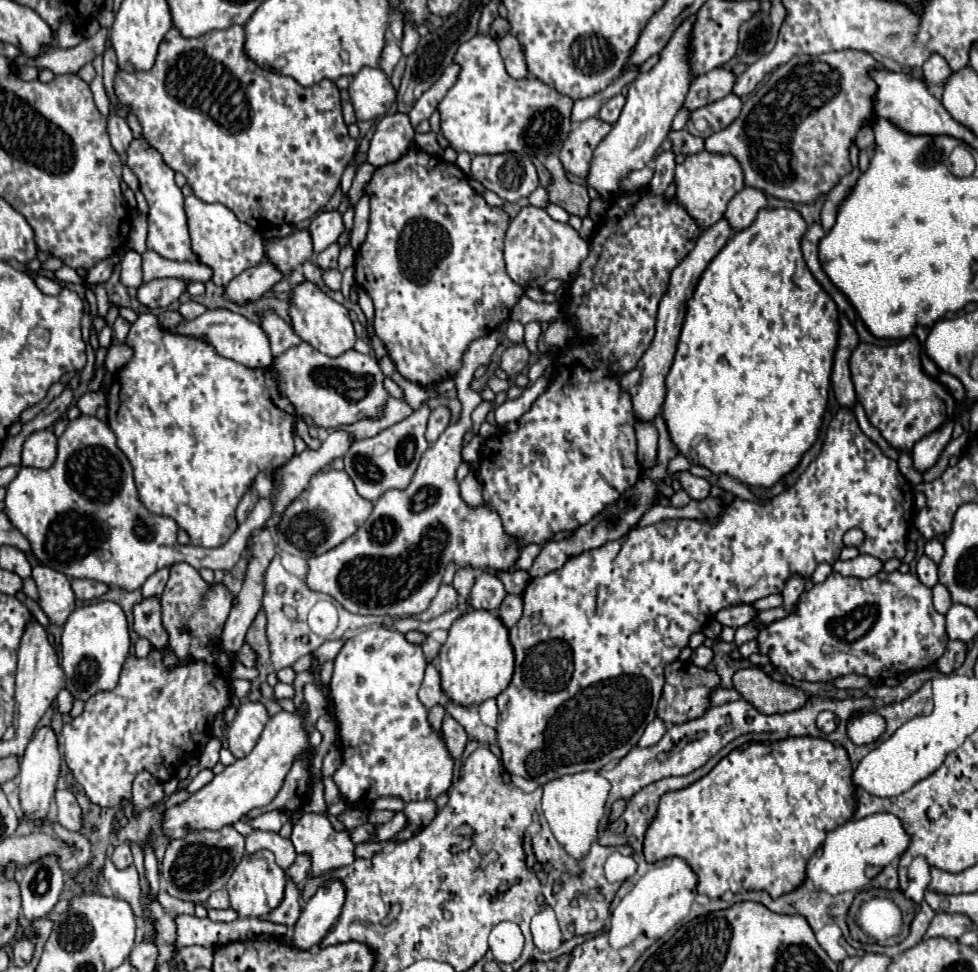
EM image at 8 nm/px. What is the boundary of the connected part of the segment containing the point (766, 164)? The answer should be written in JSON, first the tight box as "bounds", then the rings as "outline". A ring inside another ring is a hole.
{"bounds":[706,50,882,204],"outline":[[[836,50],[836,52],[824,52],[820,56],[794,56],[792,60],[788,60],[788,64],[782,64],[780,68],[776,68],[772,74],[770,74],[770,80],[766,80],[760,90],[756,94],[752,94],[744,106],[742,106],[742,114],[740,118],[736,118],[728,128],[720,130],[720,132],[714,132],[712,136],[706,138],[706,150],[708,152],[716,152],[716,154],[732,154],[734,158],[738,158],[738,162],[742,164],[744,168],[744,182],[746,186],[754,186],[754,188],[760,188],[764,190],[768,196],[774,196],[774,198],[782,198],[782,200],[790,200],[794,204],[810,204],[814,202],[820,194],[828,194],[830,188],[844,176],[852,170],[850,166],[850,160],[848,160],[848,146],[854,142],[856,138],[856,132],[858,128],[864,124],[864,122],[872,122],[872,98],[876,94],[876,84],[874,80],[868,76],[868,70],[870,68],[882,68],[882,64],[878,64],[870,54],[866,52],[860,52],[860,50]]]}

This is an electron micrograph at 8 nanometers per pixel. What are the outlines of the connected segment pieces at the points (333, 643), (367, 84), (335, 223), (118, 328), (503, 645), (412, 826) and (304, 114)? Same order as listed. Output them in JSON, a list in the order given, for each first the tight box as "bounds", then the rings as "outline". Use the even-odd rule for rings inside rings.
[{"bounds":[314,638,344,664],"outline":[[[344,638],[324,642],[324,644],[314,652],[314,656],[318,658],[318,664],[322,664],[322,662],[326,662],[326,660],[334,660],[334,658],[338,656],[338,652],[340,652],[342,646],[344,646]]]},{"bounds":[348,68,396,120],"outline":[[[362,68],[352,78],[348,94],[358,120],[374,120],[384,116],[396,100],[396,90],[380,68]]]},{"bounds":[308,212,342,254],"outline":[[[320,212],[318,218],[314,218],[308,226],[308,234],[312,236],[314,254],[320,254],[330,244],[336,242],[336,238],[342,234],[342,216],[338,212]]]},{"bounds":[112,316,130,342],"outline":[[[118,316],[118,320],[114,322],[112,330],[114,330],[114,338],[116,338],[118,342],[124,342],[126,336],[128,336],[128,332],[130,332],[130,324],[128,324],[122,316]]]},{"bounds":[438,610,514,706],"outline":[[[472,610],[454,620],[448,630],[448,640],[438,654],[438,668],[442,680],[442,692],[462,706],[478,706],[484,700],[496,698],[508,688],[514,670],[514,652],[508,640],[508,630],[502,626],[496,614],[486,610]]]},{"bounds":[390,800,436,844],"outline":[[[422,800],[422,802],[408,802],[404,808],[406,814],[406,826],[390,838],[392,844],[404,842],[408,838],[412,838],[416,832],[420,832],[424,826],[428,826],[434,820],[436,814],[436,804],[434,800]]]},{"bounds":[116,26,358,232],"outline":[[[230,26],[228,30],[208,32],[208,34],[202,34],[198,38],[182,38],[176,28],[170,28],[166,38],[160,44],[156,64],[150,72],[136,72],[136,74],[118,72],[116,74],[116,96],[122,104],[126,104],[126,106],[130,106],[130,110],[134,110],[134,114],[138,116],[138,120],[142,124],[144,138],[162,154],[162,160],[174,172],[188,176],[188,184],[190,184],[196,198],[200,198],[204,202],[212,202],[212,204],[218,202],[218,204],[228,206],[236,214],[238,220],[246,222],[248,226],[252,226],[258,232],[270,230],[270,228],[282,226],[282,224],[300,224],[300,222],[312,218],[318,210],[322,210],[326,206],[326,202],[332,198],[332,194],[340,186],[340,178],[342,178],[344,168],[348,166],[348,162],[356,154],[358,142],[348,134],[348,126],[344,124],[342,108],[340,108],[340,92],[332,80],[322,80],[310,88],[302,88],[294,78],[288,78],[288,76],[282,76],[278,72],[256,66],[244,54],[242,46],[244,46],[242,26]]]}]

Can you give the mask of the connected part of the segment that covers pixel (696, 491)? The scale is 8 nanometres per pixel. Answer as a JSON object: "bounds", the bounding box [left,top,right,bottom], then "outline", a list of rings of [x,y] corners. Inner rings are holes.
{"bounds":[676,472,710,500],"outline":[[[680,472],[680,474],[676,474],[676,478],[680,480],[680,484],[688,492],[688,496],[692,496],[694,500],[704,500],[710,496],[710,482],[706,478],[692,476],[690,472]]]}

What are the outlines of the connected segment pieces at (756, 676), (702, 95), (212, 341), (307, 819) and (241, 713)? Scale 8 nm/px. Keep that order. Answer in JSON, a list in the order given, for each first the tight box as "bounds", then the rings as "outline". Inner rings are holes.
[{"bounds":[732,666,808,714],"outline":[[[748,666],[748,668],[736,670],[732,676],[732,682],[734,682],[734,688],[748,702],[752,702],[762,714],[796,710],[808,698],[806,692],[802,692],[794,686],[774,682],[758,666]]]},{"bounds":[684,68,738,110],"outline":[[[716,68],[712,72],[706,72],[704,76],[698,76],[690,86],[684,106],[688,110],[696,110],[700,106],[706,106],[710,102],[724,98],[726,94],[732,92],[736,78],[738,76],[730,68]]]},{"bounds":[170,310,270,368],"outline":[[[206,310],[202,316],[194,318],[194,320],[182,320],[178,326],[170,328],[172,334],[178,336],[188,336],[188,338],[196,338],[196,340],[204,340],[206,344],[210,344],[220,356],[230,358],[238,364],[244,364],[248,368],[268,368],[270,366],[270,344],[268,338],[264,334],[264,330],[254,324],[252,320],[234,314],[230,310]]]},{"bounds":[290,812,354,878],"outline":[[[310,812],[302,814],[302,818],[298,818],[298,822],[292,826],[290,840],[292,840],[292,844],[294,844],[298,854],[310,856],[312,866],[310,866],[308,878],[328,874],[330,870],[336,870],[336,868],[352,864],[352,860],[354,860],[354,844],[350,840],[350,836],[346,832],[336,832],[332,828],[328,816],[322,816],[322,814],[310,814]]]},{"bounds":[226,700,270,758],"outline":[[[242,700],[242,704],[238,706],[236,716],[228,728],[228,734],[226,734],[230,752],[236,758],[248,756],[248,752],[252,752],[252,748],[256,746],[268,720],[270,720],[270,716],[262,702]]]}]

